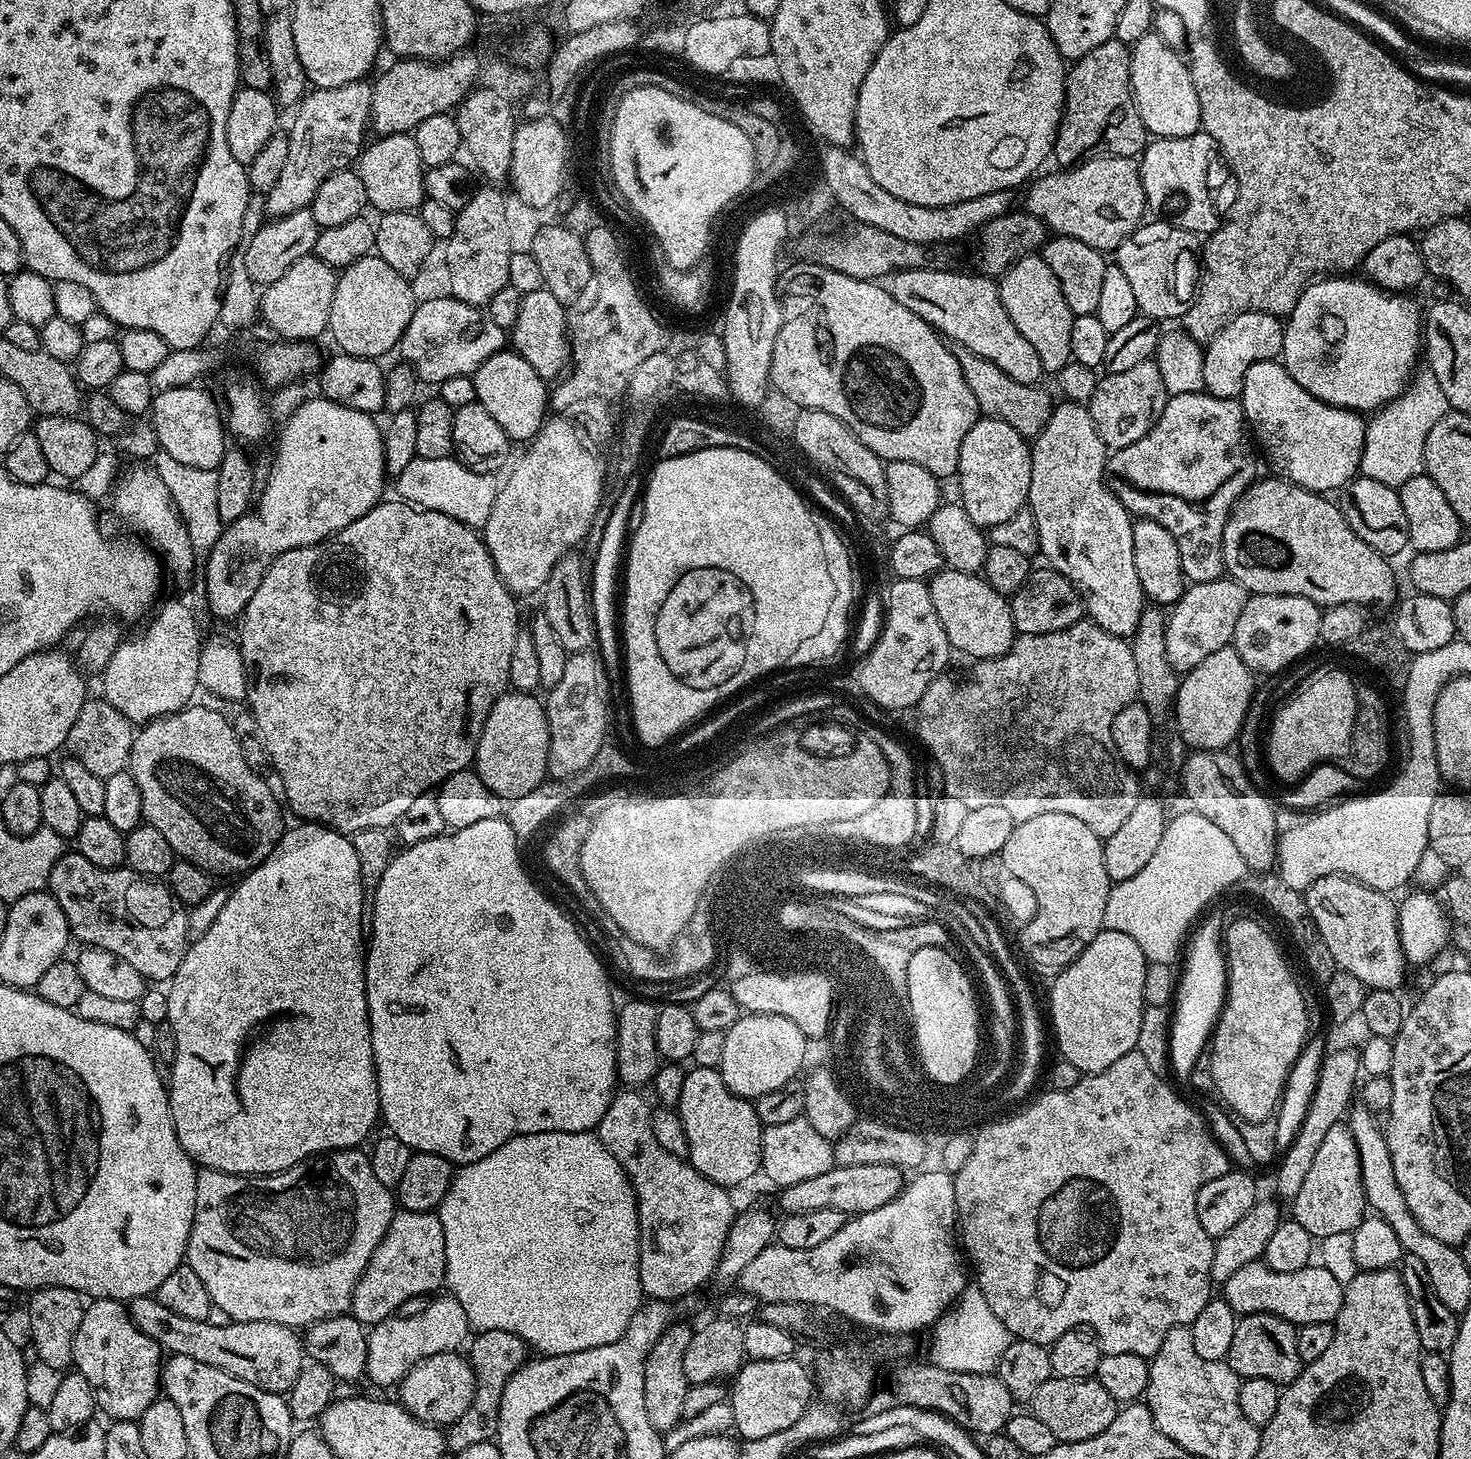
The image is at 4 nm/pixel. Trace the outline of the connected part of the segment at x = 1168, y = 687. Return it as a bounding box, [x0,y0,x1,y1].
[1130,607,1186,793]

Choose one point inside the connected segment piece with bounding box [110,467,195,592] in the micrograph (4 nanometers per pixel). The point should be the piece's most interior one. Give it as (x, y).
(140, 499)

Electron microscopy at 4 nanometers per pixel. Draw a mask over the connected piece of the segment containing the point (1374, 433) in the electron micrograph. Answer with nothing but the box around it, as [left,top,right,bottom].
[1360,368,1451,488]

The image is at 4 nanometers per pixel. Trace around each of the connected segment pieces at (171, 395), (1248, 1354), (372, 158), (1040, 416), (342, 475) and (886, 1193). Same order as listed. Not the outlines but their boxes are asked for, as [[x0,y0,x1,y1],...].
[[150,384,226,470],[1226,1312,1302,1386],[355,132,426,214],[951,343,1054,438],[204,398,386,621],[779,1164,906,1216]]

